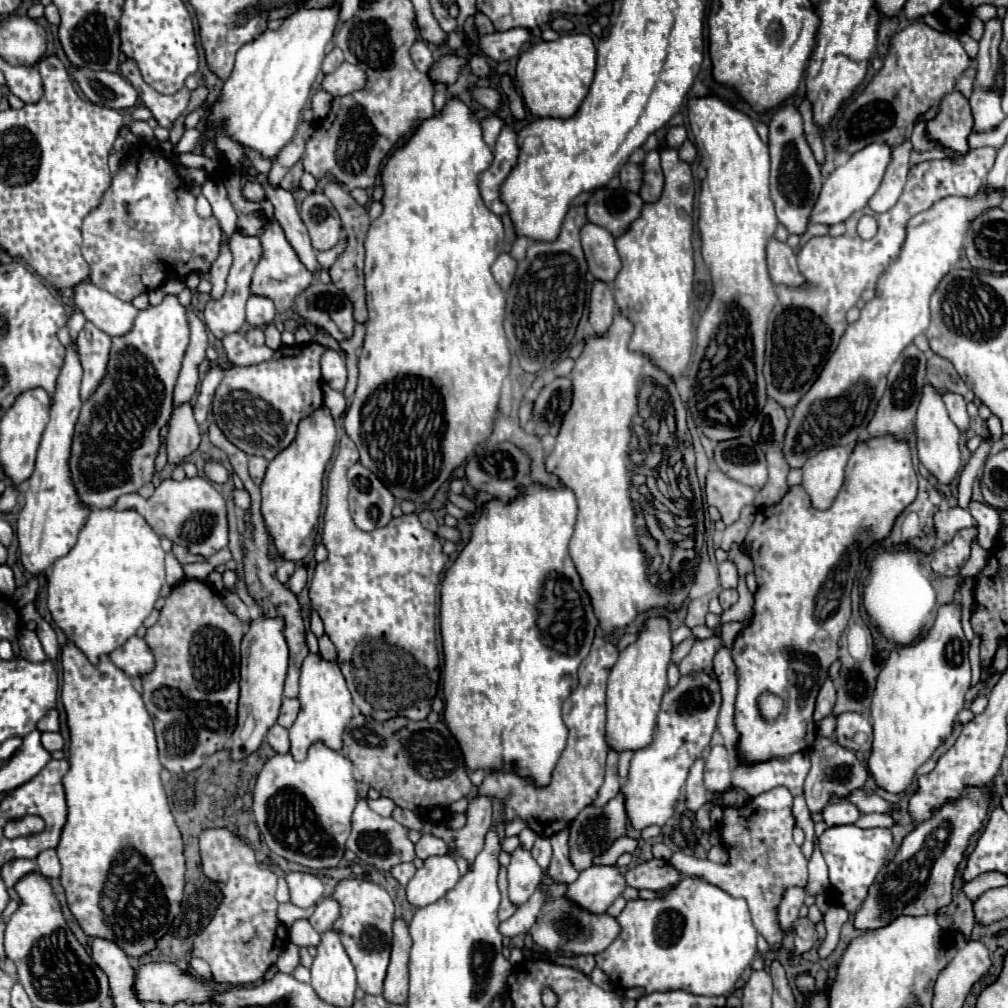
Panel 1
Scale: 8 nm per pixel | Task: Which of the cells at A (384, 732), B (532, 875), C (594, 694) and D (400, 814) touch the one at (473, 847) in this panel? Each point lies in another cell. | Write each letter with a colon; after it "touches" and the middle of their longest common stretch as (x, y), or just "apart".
A: touches (433, 820)
B: apart
C: touches (487, 796)
D: touches (419, 829)

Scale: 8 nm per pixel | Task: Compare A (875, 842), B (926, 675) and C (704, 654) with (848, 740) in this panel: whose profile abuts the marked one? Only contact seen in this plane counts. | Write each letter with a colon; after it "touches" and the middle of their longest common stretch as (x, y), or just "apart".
A: apart
B: touches (872, 734)
C: apart

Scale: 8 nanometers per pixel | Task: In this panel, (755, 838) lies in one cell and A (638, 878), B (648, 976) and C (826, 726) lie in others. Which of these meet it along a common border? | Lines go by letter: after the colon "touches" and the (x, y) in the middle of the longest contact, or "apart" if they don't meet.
A: touches (675, 868)
B: touches (730, 896)
C: apart

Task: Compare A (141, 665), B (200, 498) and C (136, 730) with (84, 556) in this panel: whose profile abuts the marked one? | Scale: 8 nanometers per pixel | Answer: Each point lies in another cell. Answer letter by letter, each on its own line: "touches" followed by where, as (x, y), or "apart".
A: touches (122, 645)
B: touches (141, 515)
C: touches (84, 653)

